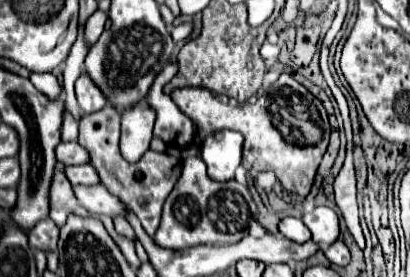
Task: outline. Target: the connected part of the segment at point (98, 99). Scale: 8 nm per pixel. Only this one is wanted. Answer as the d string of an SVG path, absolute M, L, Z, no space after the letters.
M85 71L75 81L75 93L77 93L77 103L83 113L95 113L107 105L107 97L93 83L93 79L89 75L85 75Z

